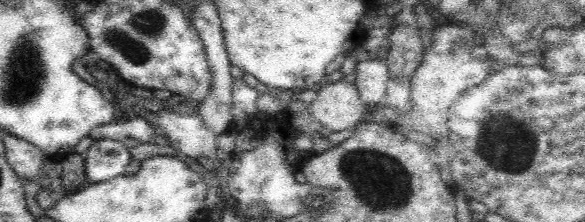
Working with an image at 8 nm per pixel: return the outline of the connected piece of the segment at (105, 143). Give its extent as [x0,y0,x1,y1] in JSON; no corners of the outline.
[85,139,133,183]

